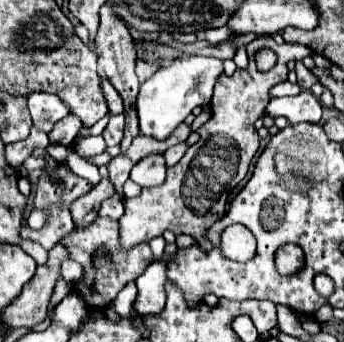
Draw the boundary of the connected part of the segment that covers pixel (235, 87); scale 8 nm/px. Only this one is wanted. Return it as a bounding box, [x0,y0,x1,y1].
[119,36,311,248]

